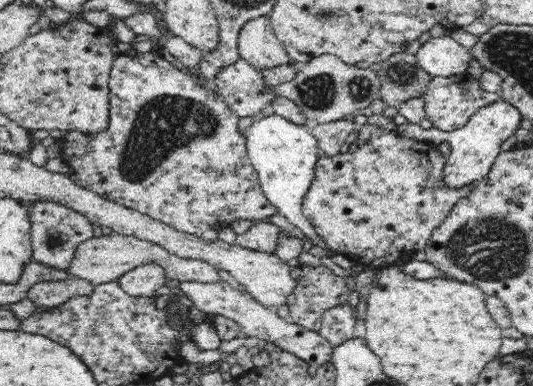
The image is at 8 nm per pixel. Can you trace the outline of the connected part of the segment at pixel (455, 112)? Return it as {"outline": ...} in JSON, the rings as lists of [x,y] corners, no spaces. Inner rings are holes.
{"outline":[[[467,72],[454,76],[431,77],[426,94],[423,96],[423,109],[427,118],[434,128],[442,132],[458,130],[464,126],[473,114],[476,114],[482,106],[490,106],[494,102],[500,102],[501,93],[490,93],[481,89],[478,79],[472,78]]]}

